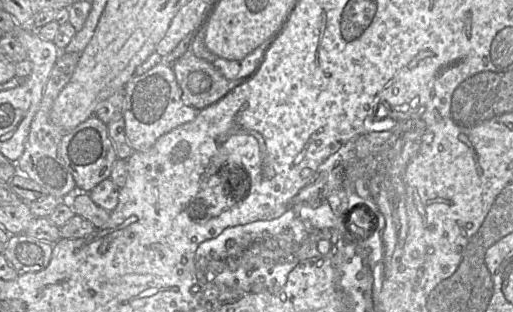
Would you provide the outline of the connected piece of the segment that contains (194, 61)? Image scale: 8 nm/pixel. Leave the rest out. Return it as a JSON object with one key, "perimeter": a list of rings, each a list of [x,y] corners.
{"perimeter":[[[191,50],[176,60],[172,69],[181,89],[182,101],[197,110],[216,103],[250,78],[227,79],[210,62],[197,57]]]}

